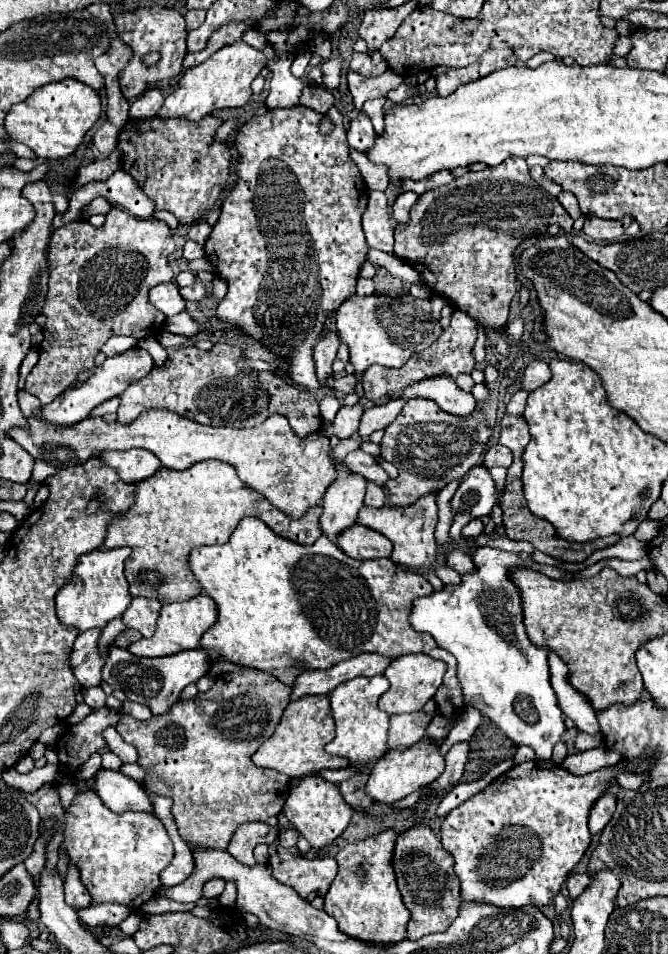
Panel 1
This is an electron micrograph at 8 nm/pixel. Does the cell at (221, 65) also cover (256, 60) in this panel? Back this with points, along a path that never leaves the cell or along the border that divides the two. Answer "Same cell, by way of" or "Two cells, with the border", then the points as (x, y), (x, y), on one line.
Same cell, by way of (244, 65)

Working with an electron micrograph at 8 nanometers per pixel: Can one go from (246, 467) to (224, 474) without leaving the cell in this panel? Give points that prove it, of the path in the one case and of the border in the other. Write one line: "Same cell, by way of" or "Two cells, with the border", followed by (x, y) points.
Two cells, with the border (200, 462), (216, 459), (230, 464), (230, 466), (236, 469), (240, 480), (244, 484), (259, 492)

